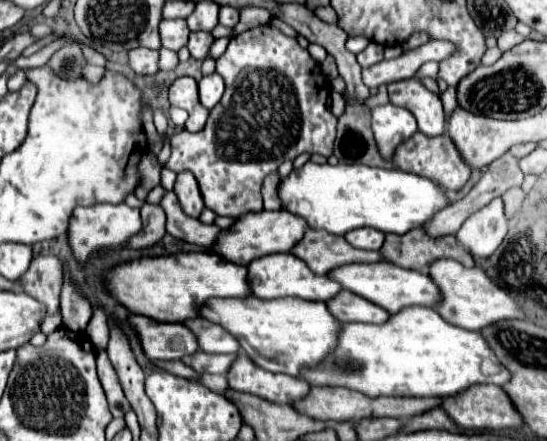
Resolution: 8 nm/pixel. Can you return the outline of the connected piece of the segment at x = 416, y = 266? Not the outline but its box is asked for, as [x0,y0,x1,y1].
[379,226,475,272]

